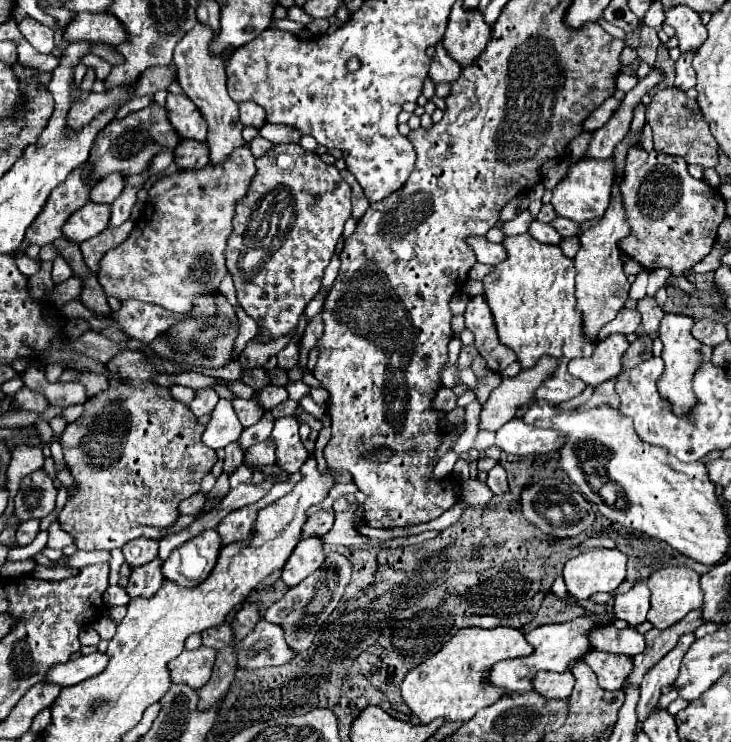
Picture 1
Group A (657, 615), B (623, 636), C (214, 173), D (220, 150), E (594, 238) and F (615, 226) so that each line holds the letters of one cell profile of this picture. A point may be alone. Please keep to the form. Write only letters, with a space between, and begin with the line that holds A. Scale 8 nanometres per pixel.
A
B
C
D
E F

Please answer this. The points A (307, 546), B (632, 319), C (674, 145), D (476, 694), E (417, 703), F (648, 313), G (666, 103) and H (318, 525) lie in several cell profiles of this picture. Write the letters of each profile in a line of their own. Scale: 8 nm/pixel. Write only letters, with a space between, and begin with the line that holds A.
A
B
C G
D E
F
H

